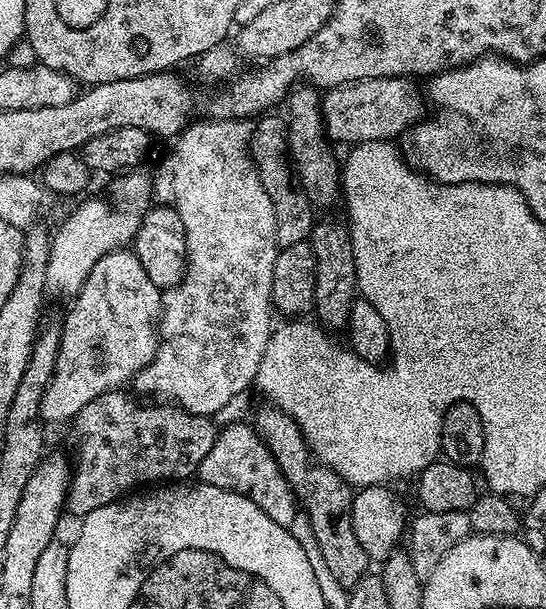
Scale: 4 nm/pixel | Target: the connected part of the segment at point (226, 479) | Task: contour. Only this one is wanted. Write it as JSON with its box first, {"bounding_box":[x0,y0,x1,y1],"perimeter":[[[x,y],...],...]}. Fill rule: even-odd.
{"bounding_box":[198,423,298,528],"perimeter":[[[232,423],[221,430],[214,441],[214,449],[202,457],[202,465],[198,472],[199,482],[214,485],[218,489],[226,489],[254,501],[270,517],[270,521],[278,521],[278,525],[291,528],[294,517],[298,513],[298,500],[292,486],[286,481],[278,461],[264,444],[255,426],[244,423]]]}

